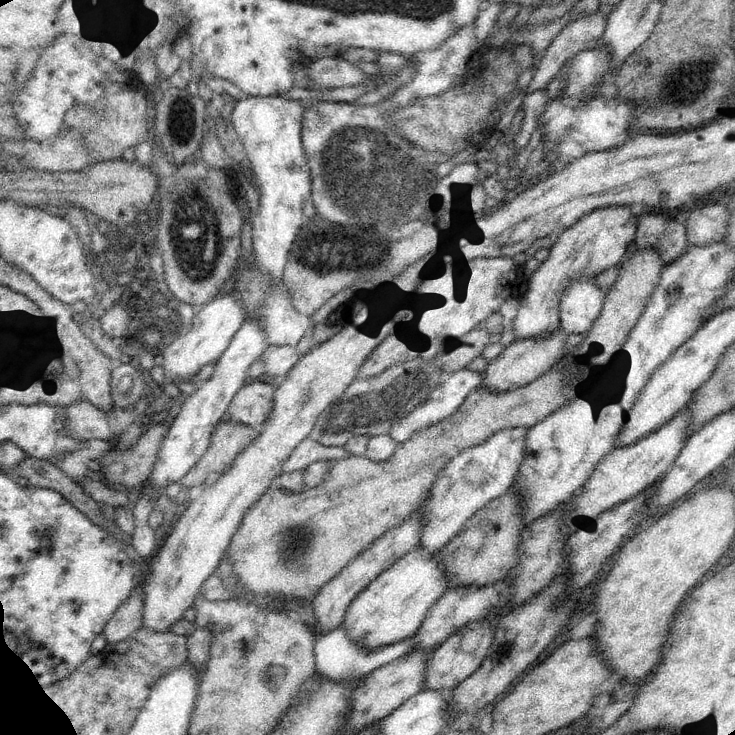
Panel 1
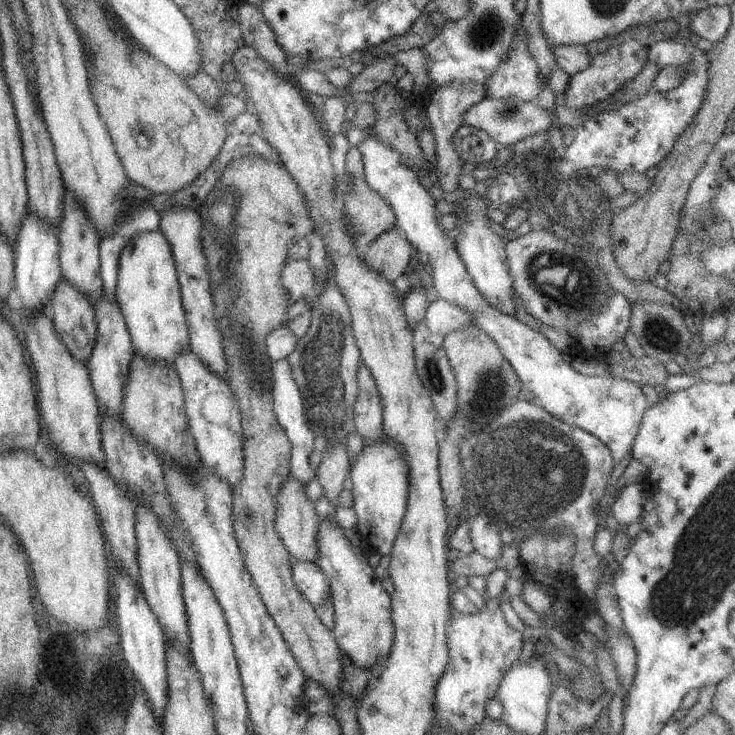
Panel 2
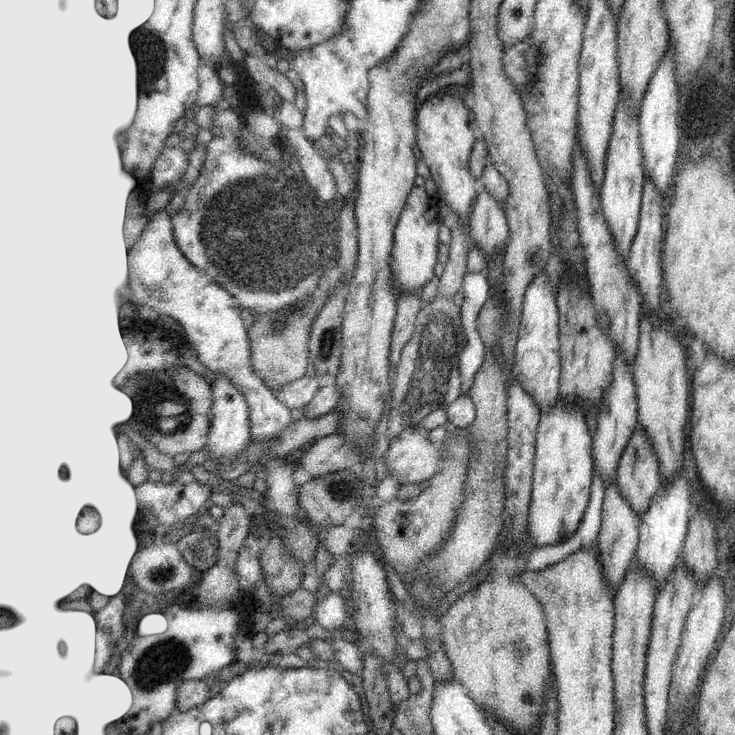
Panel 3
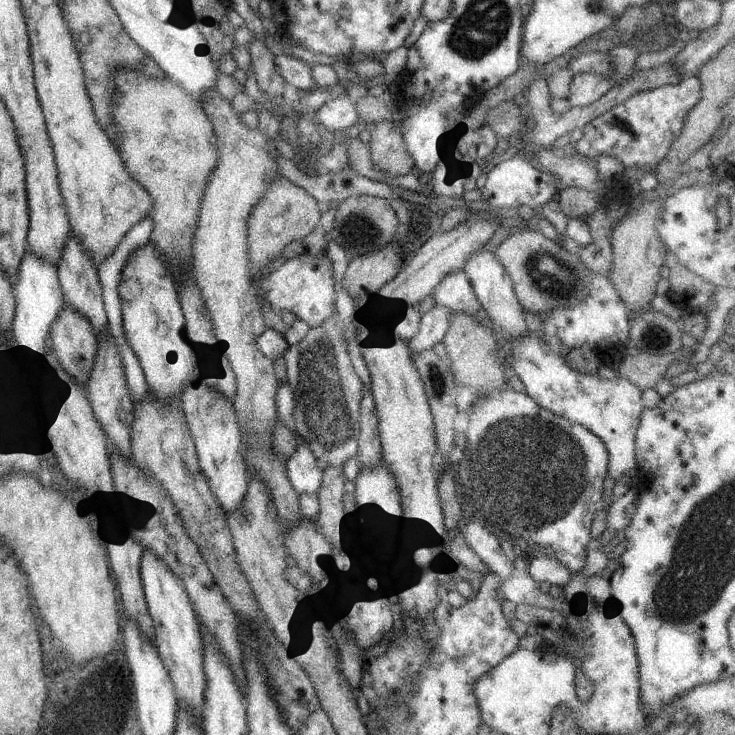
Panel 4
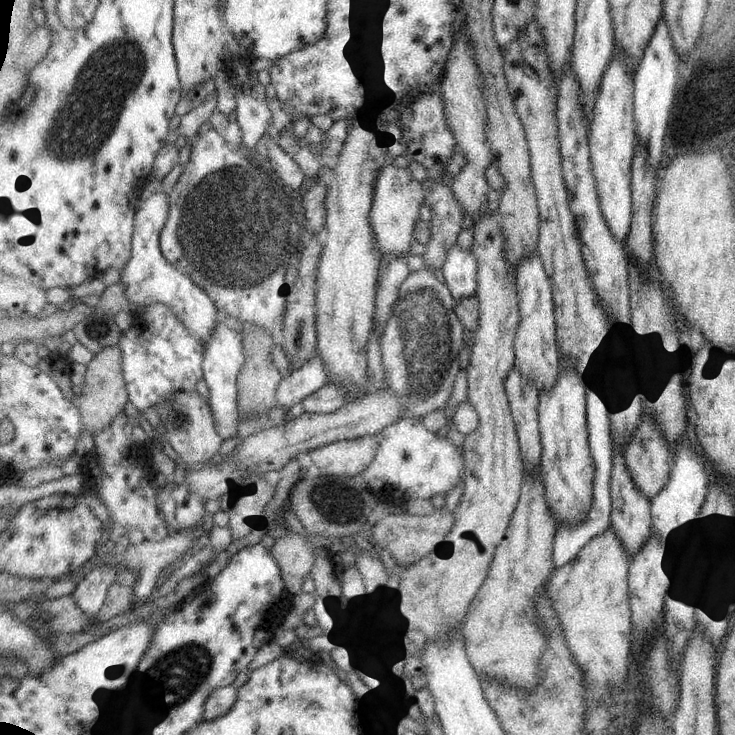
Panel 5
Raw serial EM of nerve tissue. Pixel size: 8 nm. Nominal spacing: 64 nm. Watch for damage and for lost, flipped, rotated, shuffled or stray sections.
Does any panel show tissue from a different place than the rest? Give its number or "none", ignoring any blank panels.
none

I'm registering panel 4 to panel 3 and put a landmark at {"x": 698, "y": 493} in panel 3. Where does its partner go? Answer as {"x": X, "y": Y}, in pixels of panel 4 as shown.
{"x": 11, "y": 329}

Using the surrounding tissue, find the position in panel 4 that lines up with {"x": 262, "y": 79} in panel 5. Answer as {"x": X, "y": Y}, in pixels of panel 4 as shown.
{"x": 519, "y": 626}

